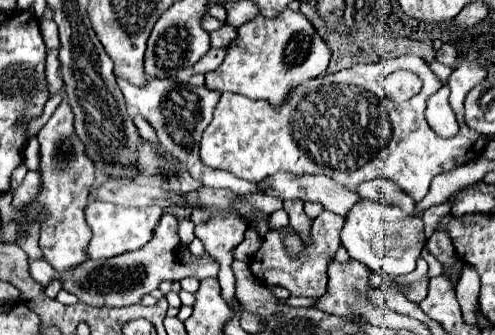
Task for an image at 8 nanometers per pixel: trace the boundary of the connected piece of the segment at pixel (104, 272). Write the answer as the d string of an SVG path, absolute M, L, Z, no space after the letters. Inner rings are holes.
M163 214L157 228L153 230L153 240L149 240L143 248L135 252L125 252L107 260L87 260L69 272L57 272L45 260L31 260L29 274L41 286L47 286L53 278L59 278L63 282L63 288L75 294L83 304L99 308L121 308L137 304L141 296L155 290L163 280L181 280L185 276L191 276L191 270L177 260L179 246L181 238L177 234L177 218L171 214Z

